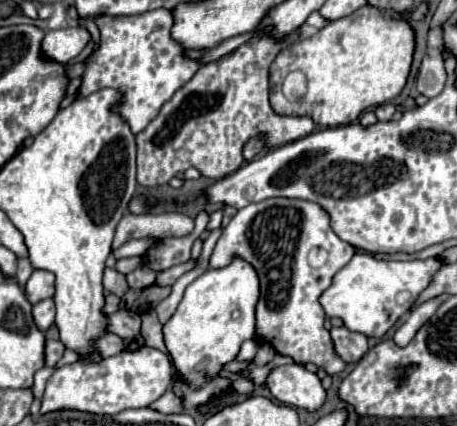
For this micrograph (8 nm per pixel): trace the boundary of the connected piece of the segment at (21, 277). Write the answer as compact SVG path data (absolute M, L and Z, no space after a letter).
M19 258L19 270L17 270L17 282L19 282L19 286L25 286L27 278L31 276L31 272L33 272L33 268L31 268L29 260L27 258Z

